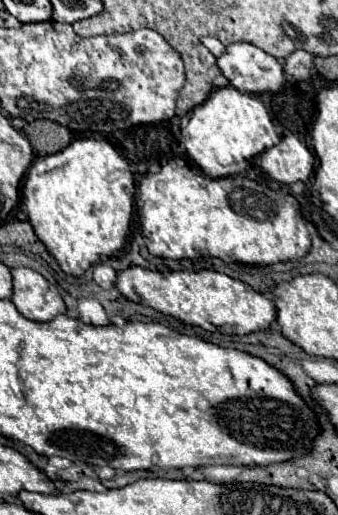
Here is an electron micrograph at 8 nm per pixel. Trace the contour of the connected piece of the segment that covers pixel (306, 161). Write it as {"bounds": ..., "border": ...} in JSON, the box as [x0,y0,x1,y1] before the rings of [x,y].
{"bounds":[262,135,314,184],"border":[[[296,135],[283,136],[280,144],[262,154],[262,170],[282,184],[306,182],[314,172],[314,156],[308,146]]]}

